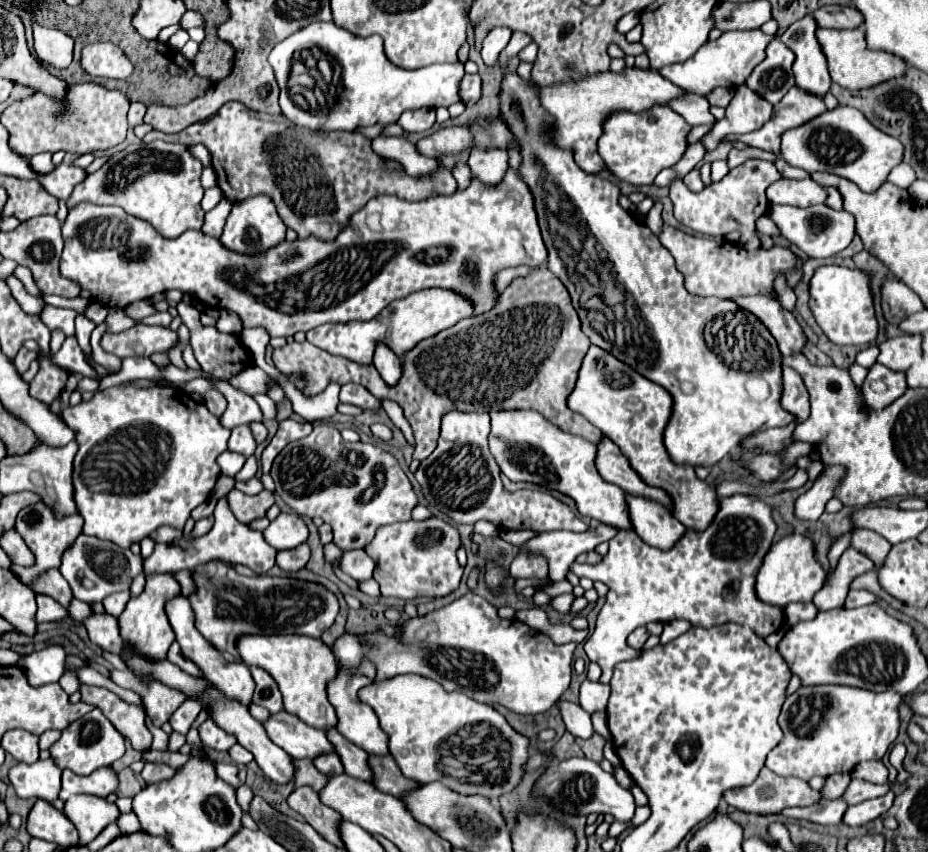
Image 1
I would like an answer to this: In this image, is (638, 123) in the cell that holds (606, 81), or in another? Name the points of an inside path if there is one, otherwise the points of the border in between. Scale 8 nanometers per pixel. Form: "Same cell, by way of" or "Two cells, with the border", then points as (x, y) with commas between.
Two cells, with the border (600, 138), (603, 133), (603, 124), (607, 116), (610, 116), (613, 112), (628, 110), (639, 113), (648, 111), (649, 108), (656, 105), (668, 105)

